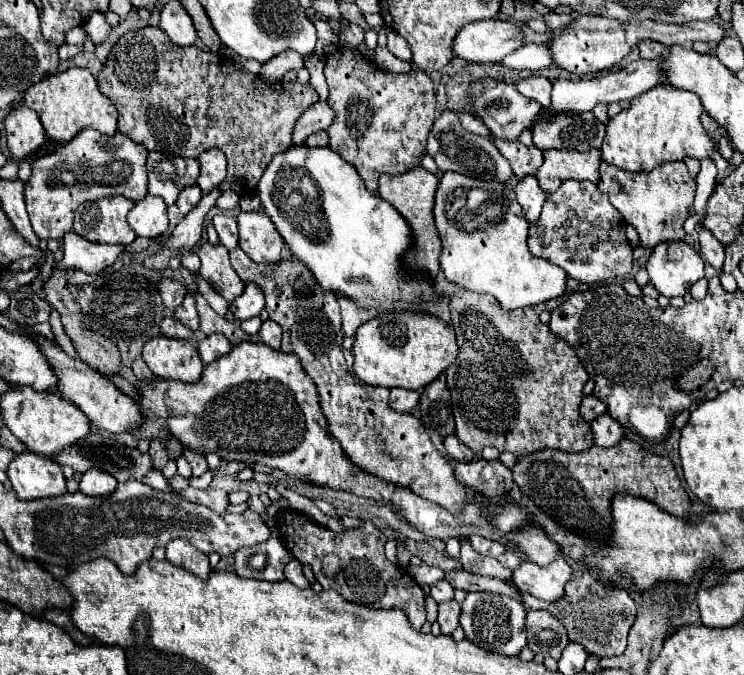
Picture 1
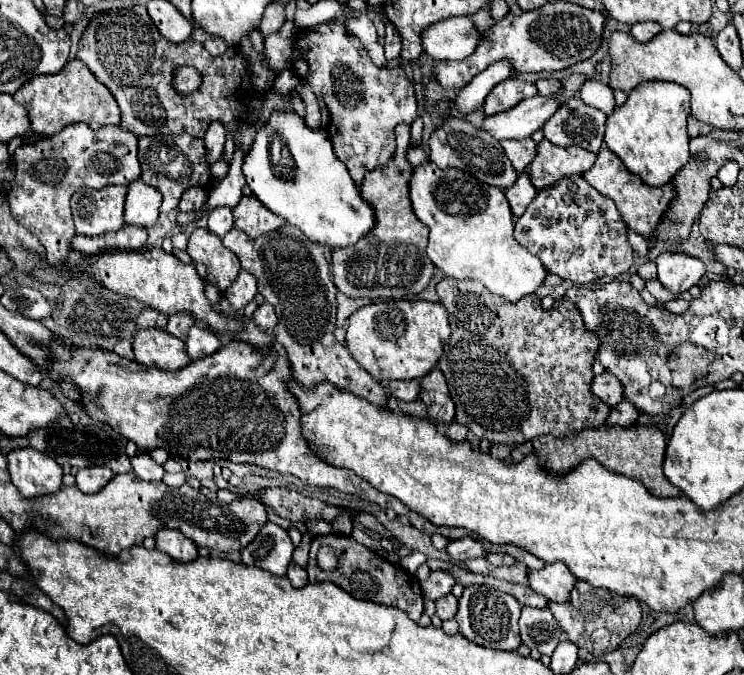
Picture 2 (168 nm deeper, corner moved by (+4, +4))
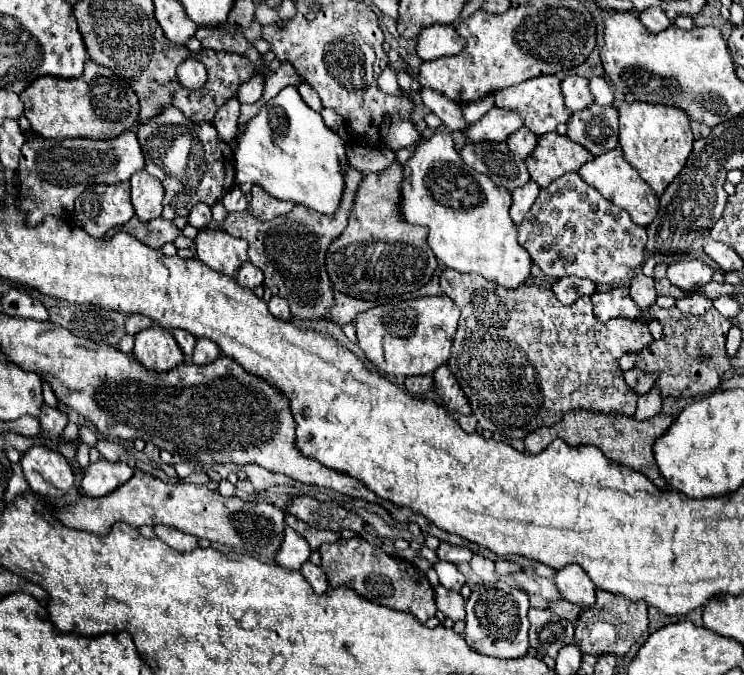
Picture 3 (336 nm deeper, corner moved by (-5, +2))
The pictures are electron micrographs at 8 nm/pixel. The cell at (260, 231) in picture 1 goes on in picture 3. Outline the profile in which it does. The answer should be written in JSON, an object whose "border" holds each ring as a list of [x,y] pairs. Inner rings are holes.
{"border":[[[260,185],[252,187],[252,201],[250,201],[250,209],[258,219],[270,221],[282,213],[290,213],[290,209],[294,207],[292,201],[280,201],[276,197],[272,197],[270,193],[266,193]]]}

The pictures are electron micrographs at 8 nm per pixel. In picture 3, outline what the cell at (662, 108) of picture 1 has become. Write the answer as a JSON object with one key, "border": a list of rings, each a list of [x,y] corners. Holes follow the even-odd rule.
{"border":[[[622,103],[620,111],[620,149],[624,159],[640,173],[640,177],[662,195],[668,183],[684,169],[692,151],[692,131],[686,113],[682,109],[670,109],[666,105],[646,103]]]}

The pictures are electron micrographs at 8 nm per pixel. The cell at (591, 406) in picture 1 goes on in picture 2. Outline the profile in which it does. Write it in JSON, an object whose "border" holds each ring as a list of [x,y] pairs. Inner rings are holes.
{"border":[[[603,373],[603,375],[597,375],[591,383],[591,393],[595,393],[597,399],[601,399],[605,405],[609,403],[609,407],[613,407],[617,401],[623,399],[623,389],[621,389],[621,383],[615,375],[611,373]]]}

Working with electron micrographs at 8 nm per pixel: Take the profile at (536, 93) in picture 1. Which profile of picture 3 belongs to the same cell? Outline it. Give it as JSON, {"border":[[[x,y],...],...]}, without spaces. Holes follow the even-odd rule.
{"border":[[[566,77],[562,81],[562,91],[564,91],[564,99],[566,99],[566,107],[576,113],[586,109],[588,105],[594,103],[594,95],[588,87],[588,79],[586,77]]]}

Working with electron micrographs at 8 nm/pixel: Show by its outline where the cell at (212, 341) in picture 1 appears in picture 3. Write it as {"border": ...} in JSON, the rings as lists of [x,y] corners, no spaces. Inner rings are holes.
{"border":[[[198,339],[196,341],[196,347],[194,347],[194,357],[192,361],[196,365],[208,365],[210,361],[216,361],[220,355],[220,351],[216,349],[216,345],[212,341],[206,341],[206,339]]]}

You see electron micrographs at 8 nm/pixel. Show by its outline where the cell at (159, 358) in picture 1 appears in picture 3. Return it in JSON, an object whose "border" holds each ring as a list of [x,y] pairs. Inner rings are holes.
{"border":[[[158,325],[140,331],[134,337],[134,351],[138,363],[154,371],[170,371],[184,361],[184,355],[168,329],[158,329]]]}

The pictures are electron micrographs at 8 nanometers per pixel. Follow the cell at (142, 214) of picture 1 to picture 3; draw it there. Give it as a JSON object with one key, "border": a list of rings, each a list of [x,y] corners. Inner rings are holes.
{"border":[[[142,169],[130,177],[130,185],[132,185],[132,205],[138,219],[150,221],[160,217],[164,197],[162,183]]]}

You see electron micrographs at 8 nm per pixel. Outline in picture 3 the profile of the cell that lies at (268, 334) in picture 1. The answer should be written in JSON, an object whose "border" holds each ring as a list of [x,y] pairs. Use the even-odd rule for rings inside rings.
{"border":[[[274,295],[274,297],[268,301],[268,309],[270,309],[270,313],[272,313],[274,317],[278,317],[278,319],[288,321],[288,319],[292,317],[288,303],[286,303],[282,297],[278,297],[278,295]]]}

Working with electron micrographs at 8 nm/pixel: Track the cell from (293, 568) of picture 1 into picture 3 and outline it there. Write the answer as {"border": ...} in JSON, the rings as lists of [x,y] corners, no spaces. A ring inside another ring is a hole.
{"border":[[[306,561],[300,569],[300,573],[306,577],[306,581],[312,585],[312,589],[316,593],[324,593],[328,589],[328,579],[326,579],[326,573],[322,571],[322,567],[316,567],[312,565],[310,561]]]}

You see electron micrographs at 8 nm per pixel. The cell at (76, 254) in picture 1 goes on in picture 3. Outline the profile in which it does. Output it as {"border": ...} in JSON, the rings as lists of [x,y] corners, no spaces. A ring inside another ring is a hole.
{"border":[[[162,217],[152,219],[152,221],[146,221],[146,223],[142,223],[140,219],[134,219],[134,223],[130,221],[130,223],[124,225],[124,227],[110,229],[108,235],[112,237],[116,231],[128,231],[128,233],[132,233],[134,237],[138,237],[140,241],[144,241],[146,245],[154,247],[154,249],[160,249],[164,243],[172,243],[172,241],[181,234],[194,240],[198,233],[198,230],[190,225],[187,225],[183,230],[178,230],[172,225],[172,221],[166,221],[166,219],[162,219]]]}

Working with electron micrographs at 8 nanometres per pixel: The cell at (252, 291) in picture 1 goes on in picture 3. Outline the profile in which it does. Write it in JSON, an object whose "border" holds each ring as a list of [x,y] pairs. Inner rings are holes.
{"border":[[[246,261],[240,269],[238,269],[238,275],[236,275],[236,281],[242,285],[242,287],[248,287],[248,289],[254,289],[258,285],[262,285],[262,271],[252,265],[250,261]]]}

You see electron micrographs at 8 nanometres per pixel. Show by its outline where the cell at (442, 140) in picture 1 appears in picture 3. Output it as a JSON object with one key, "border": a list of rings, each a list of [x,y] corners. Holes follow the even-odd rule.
{"border":[[[506,141],[466,143],[460,155],[466,161],[466,165],[470,165],[478,173],[488,175],[494,183],[498,183],[500,187],[506,187],[508,191],[522,187],[530,181],[524,159],[510,153]]]}

